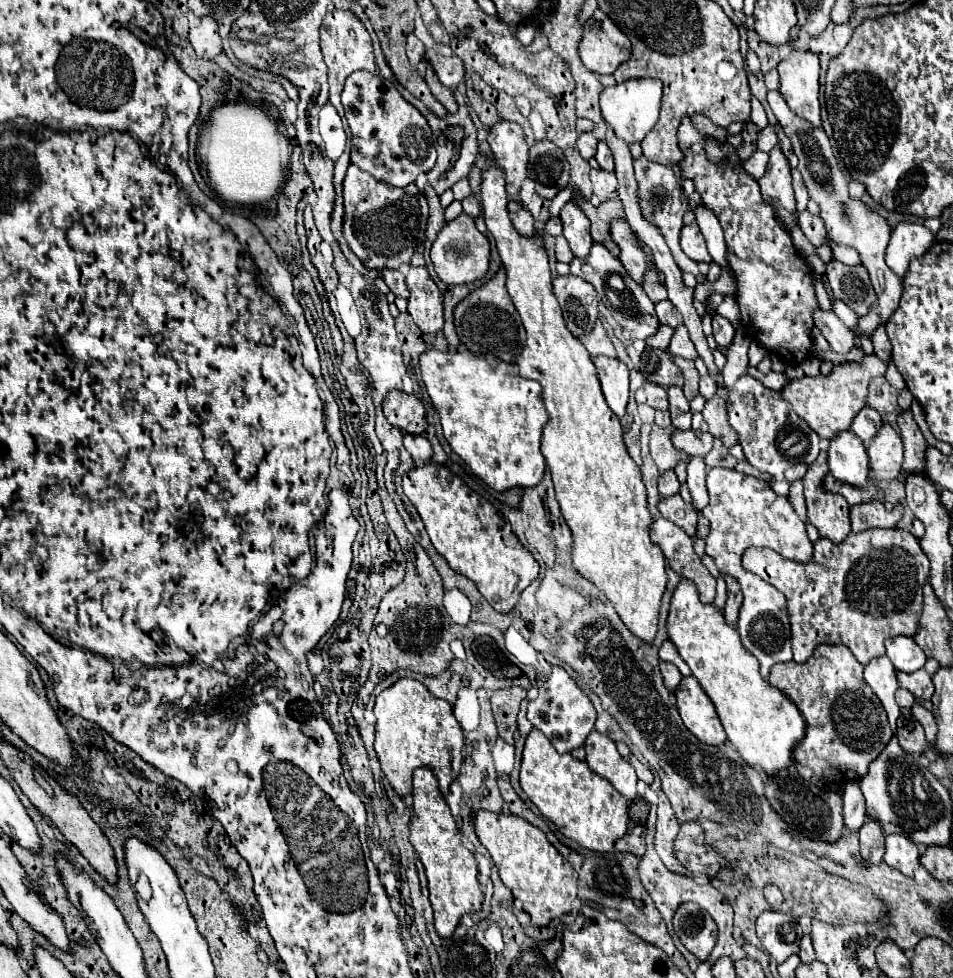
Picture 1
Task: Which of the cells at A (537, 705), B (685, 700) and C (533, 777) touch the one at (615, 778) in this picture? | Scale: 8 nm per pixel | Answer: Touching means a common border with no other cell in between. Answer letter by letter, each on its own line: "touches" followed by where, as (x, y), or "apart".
A: touches (587, 736)
B: apart
C: touches (607, 781)

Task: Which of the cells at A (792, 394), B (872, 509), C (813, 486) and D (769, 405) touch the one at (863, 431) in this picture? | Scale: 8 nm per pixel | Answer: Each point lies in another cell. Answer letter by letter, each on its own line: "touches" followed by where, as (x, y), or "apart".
A: touches (855, 416)
B: apart
C: apart
D: apart

